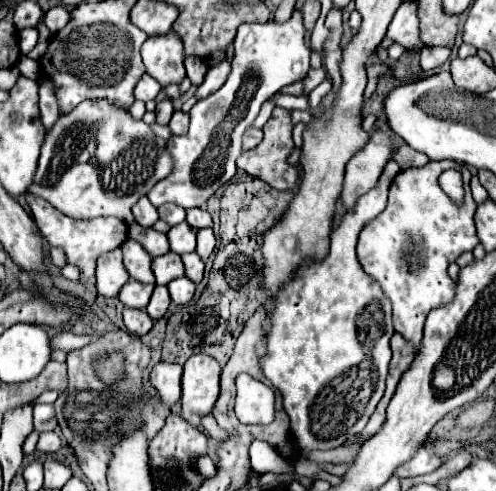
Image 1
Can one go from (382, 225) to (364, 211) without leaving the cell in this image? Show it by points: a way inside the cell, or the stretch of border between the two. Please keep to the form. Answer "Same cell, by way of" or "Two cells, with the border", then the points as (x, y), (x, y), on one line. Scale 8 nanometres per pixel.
Two cells, with the border (375, 279), (364, 271), (360, 261), (358, 261), (357, 242), (362, 229), (386, 208), (392, 181), (401, 171)

